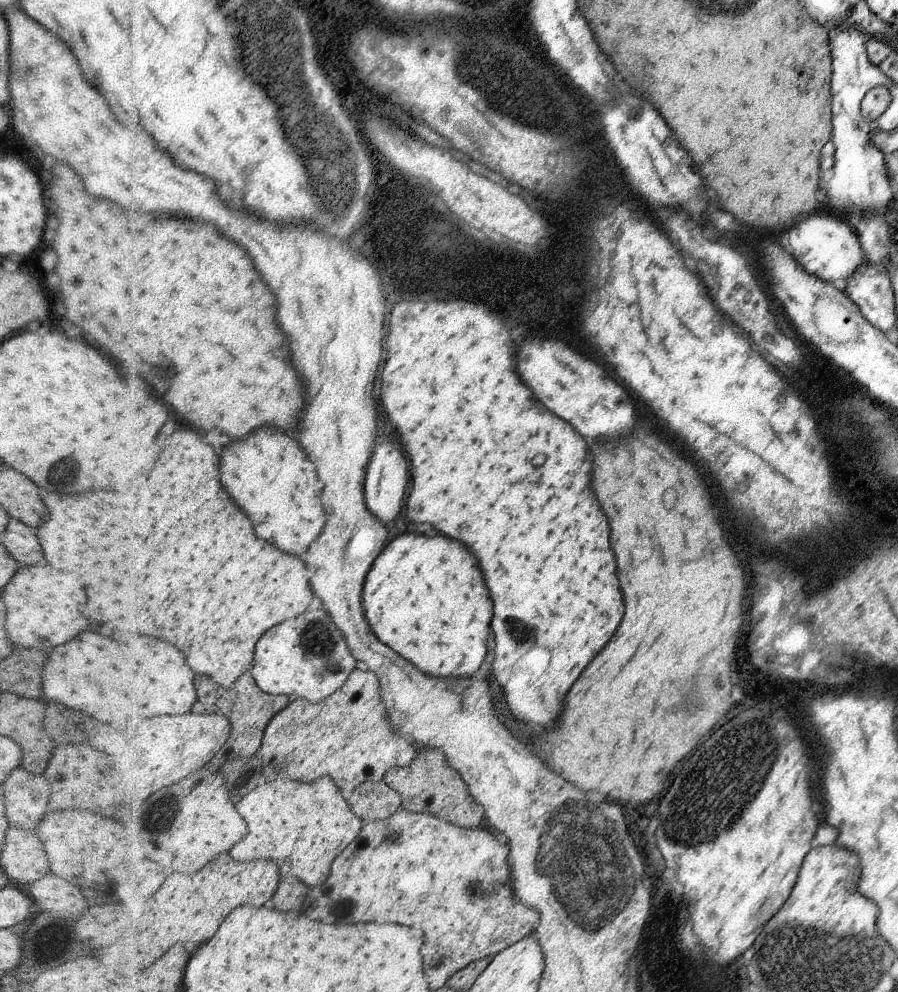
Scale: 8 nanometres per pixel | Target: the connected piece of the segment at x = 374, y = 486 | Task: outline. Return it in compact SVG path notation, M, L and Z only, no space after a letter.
M388 440L376 442L372 472L368 472L368 508L384 524L390 524L404 506L408 484L408 462Z

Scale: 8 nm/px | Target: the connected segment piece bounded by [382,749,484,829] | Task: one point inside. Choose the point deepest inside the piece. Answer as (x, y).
(427, 784)

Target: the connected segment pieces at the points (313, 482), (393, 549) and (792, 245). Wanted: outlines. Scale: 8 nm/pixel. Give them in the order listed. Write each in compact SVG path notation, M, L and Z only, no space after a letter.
M260 428L260 432L254 432L248 436L248 440L236 440L232 442L232 448L228 446L222 454L222 480L228 488L228 492L236 498L236 502L248 512L252 518L258 534L266 540L272 540L278 548L290 554L304 556L312 542L322 534L328 512L324 506L324 482L318 476L316 464L310 460L302 444L290 436L288 432L276 430L276 428Z
M408 532L388 540L387 545L388 548L383 548L384 556L376 560L376 568L371 570L372 576L368 575L365 587L365 609L376 636L430 676L474 674L486 658L492 620L492 598L476 556L462 542L442 534L424 536Z
M812 213L798 219L794 225L784 230L786 248L790 254L810 273L826 282L832 283L837 289L843 290L847 280L862 267L864 258L860 256L858 238L852 228L842 222L842 218L834 218L834 214Z

